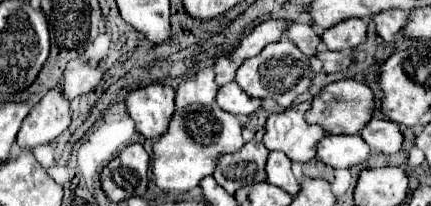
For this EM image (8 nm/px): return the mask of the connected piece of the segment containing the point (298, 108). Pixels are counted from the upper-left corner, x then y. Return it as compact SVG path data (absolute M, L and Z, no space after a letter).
M297 102L283 112L271 114L265 122L265 148L279 150L293 162L309 162L315 158L315 144L325 136L325 132L319 126L305 122L303 114L307 110L309 102Z

